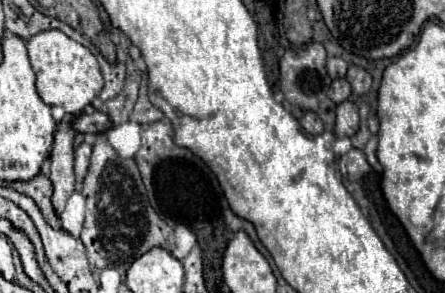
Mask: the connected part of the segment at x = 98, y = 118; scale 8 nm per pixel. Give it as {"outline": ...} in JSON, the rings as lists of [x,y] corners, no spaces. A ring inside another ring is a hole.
{"outline":[[[92,112],[92,114],[80,114],[74,120],[74,128],[82,134],[100,134],[112,126],[110,116],[104,112]]]}

